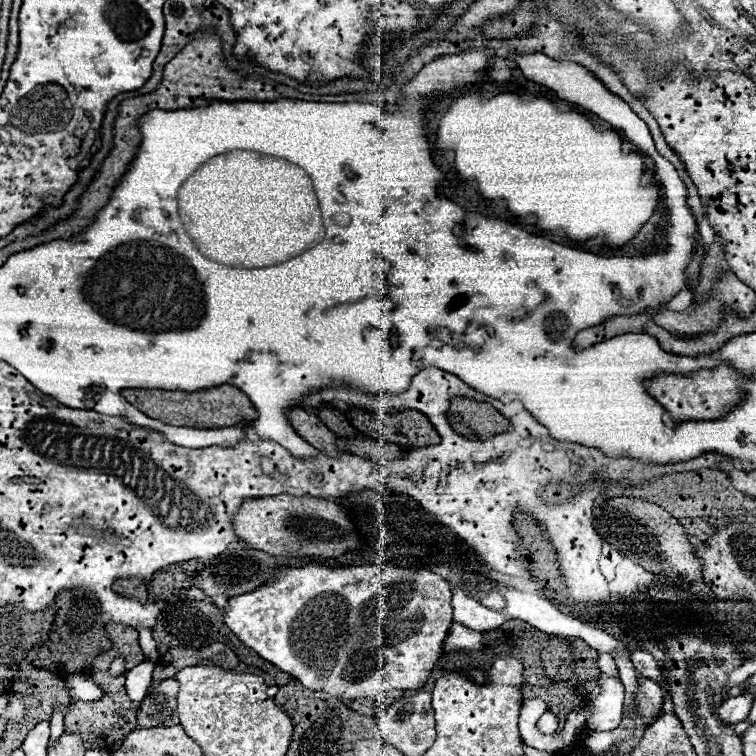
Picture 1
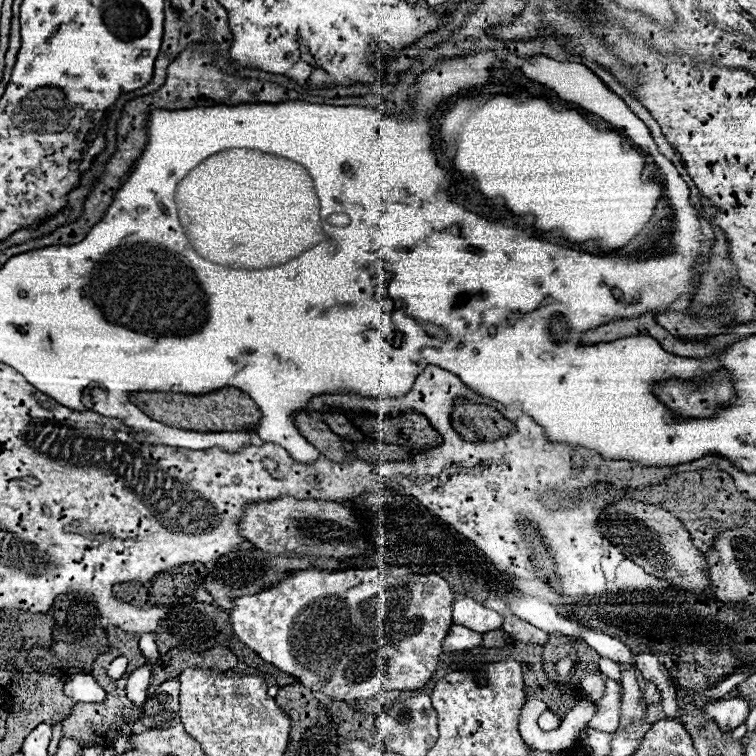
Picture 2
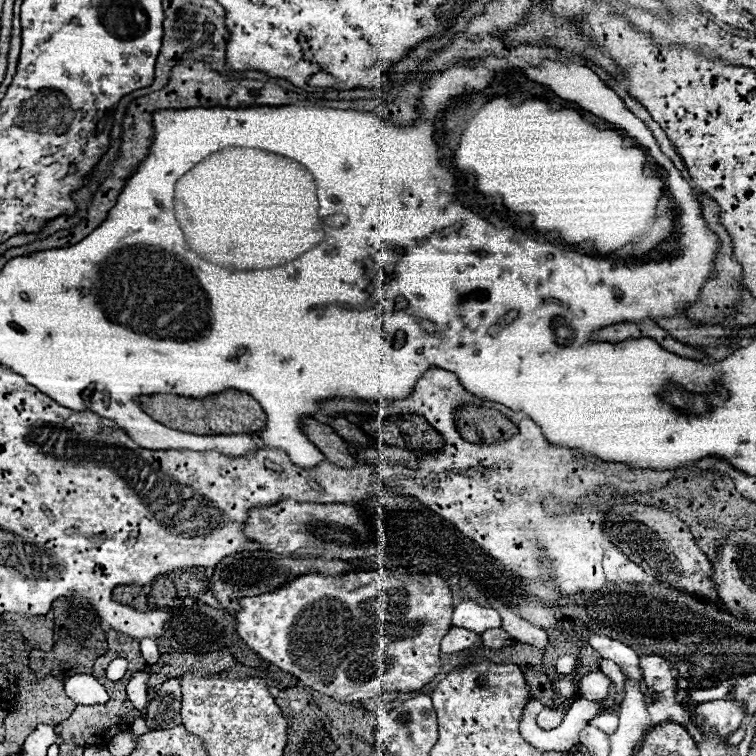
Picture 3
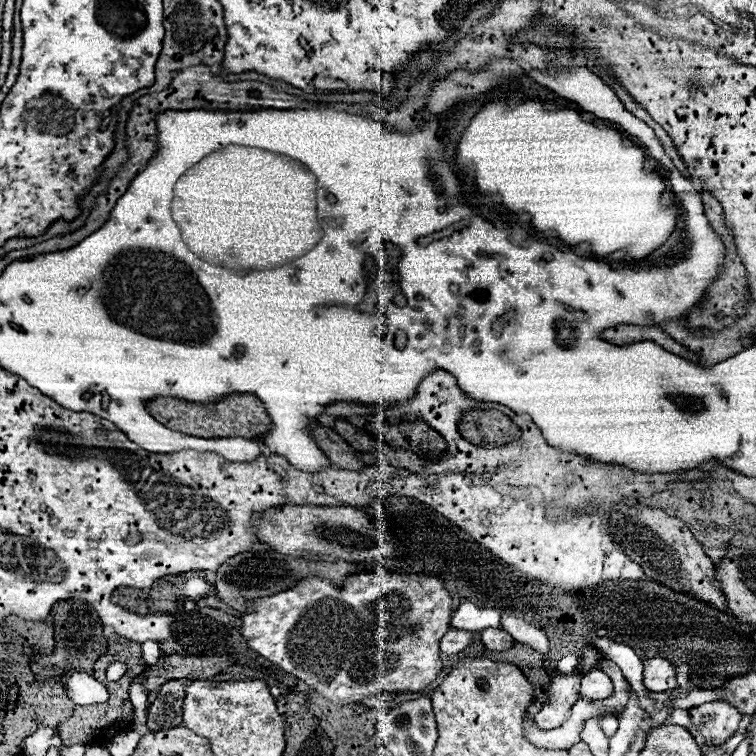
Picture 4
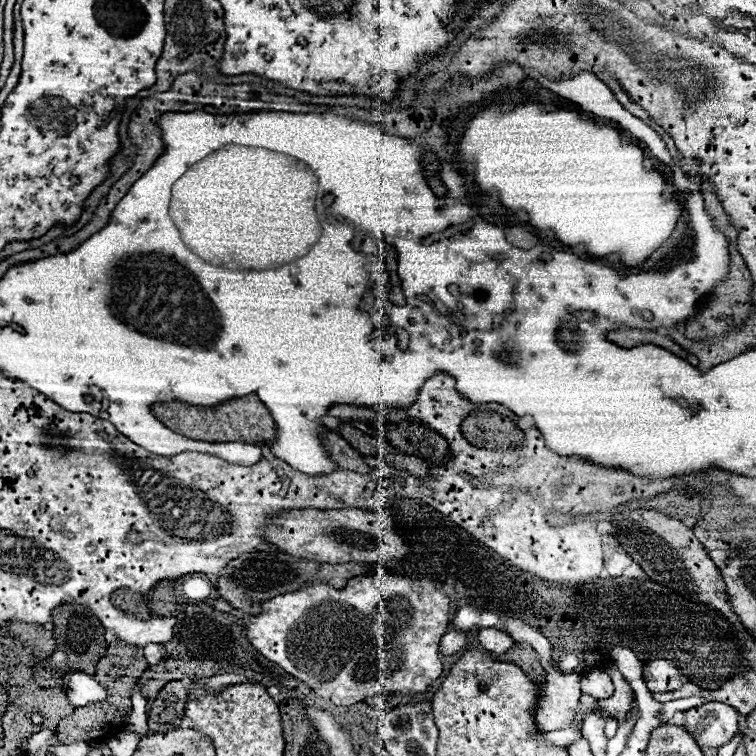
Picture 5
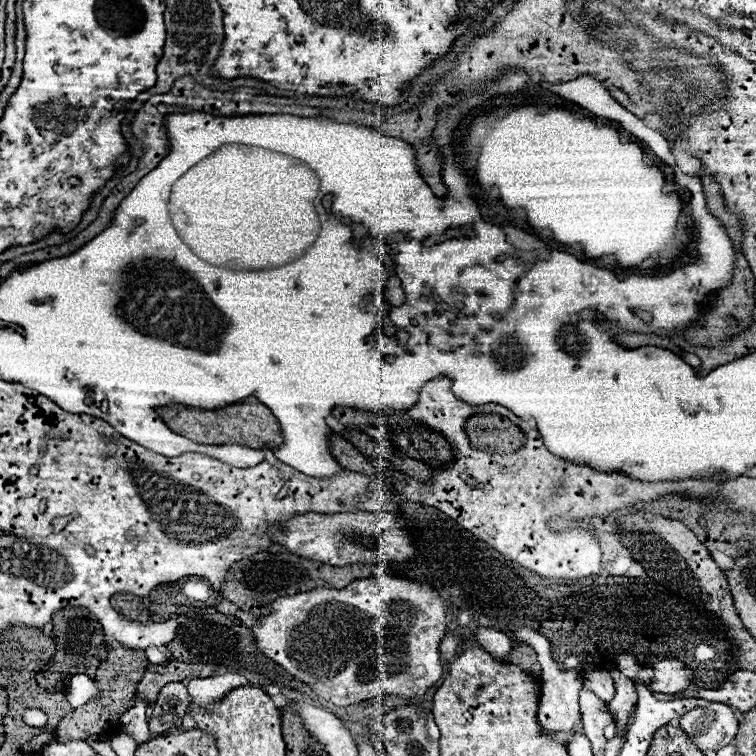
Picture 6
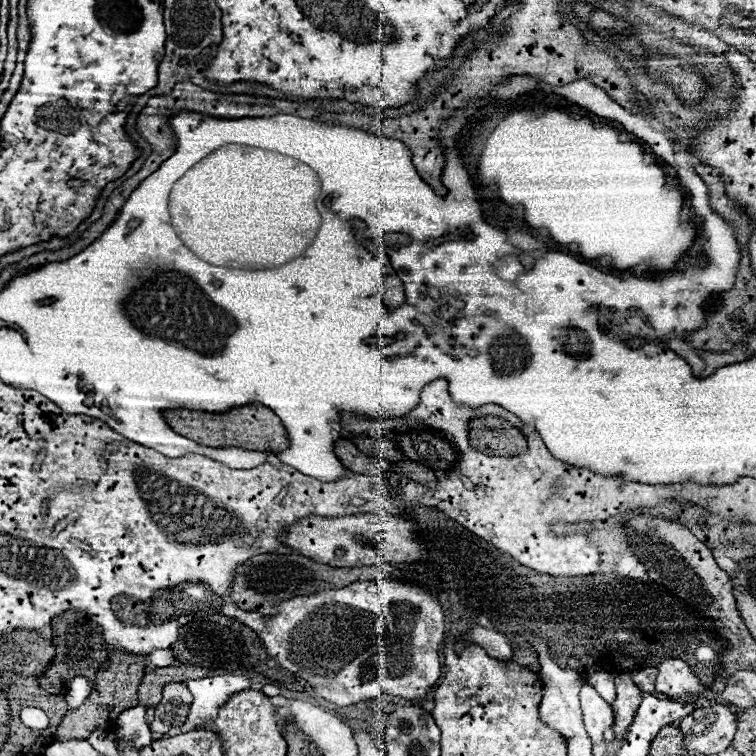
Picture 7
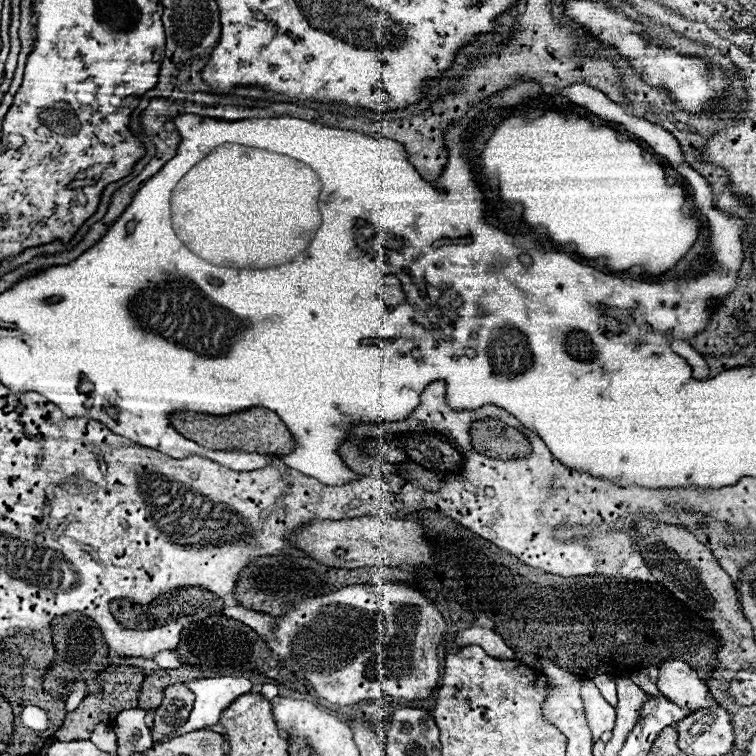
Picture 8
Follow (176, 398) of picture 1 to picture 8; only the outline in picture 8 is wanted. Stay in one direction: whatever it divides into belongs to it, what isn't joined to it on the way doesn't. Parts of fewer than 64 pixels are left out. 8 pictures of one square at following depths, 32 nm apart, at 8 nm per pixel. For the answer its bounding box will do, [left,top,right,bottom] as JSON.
[172,408,294,458]

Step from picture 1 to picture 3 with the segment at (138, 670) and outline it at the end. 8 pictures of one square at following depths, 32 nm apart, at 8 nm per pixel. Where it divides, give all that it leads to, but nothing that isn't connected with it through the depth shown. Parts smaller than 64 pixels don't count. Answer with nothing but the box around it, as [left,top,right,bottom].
[128,670,148,720]

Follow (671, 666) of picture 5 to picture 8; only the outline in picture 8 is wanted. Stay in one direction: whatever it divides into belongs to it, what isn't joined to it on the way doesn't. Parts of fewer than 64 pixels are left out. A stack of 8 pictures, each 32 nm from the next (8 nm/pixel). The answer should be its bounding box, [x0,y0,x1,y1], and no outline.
[658,660,714,712]

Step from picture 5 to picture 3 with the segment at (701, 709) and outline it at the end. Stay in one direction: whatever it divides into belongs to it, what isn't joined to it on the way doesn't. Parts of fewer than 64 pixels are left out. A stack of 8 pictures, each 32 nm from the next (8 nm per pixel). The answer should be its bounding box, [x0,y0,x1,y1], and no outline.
[694,700,746,738]

